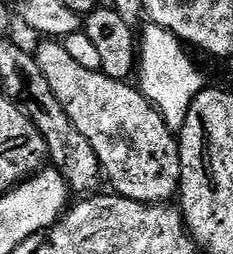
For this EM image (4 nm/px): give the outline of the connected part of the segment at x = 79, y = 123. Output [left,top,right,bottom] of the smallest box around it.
[34,41,180,203]

